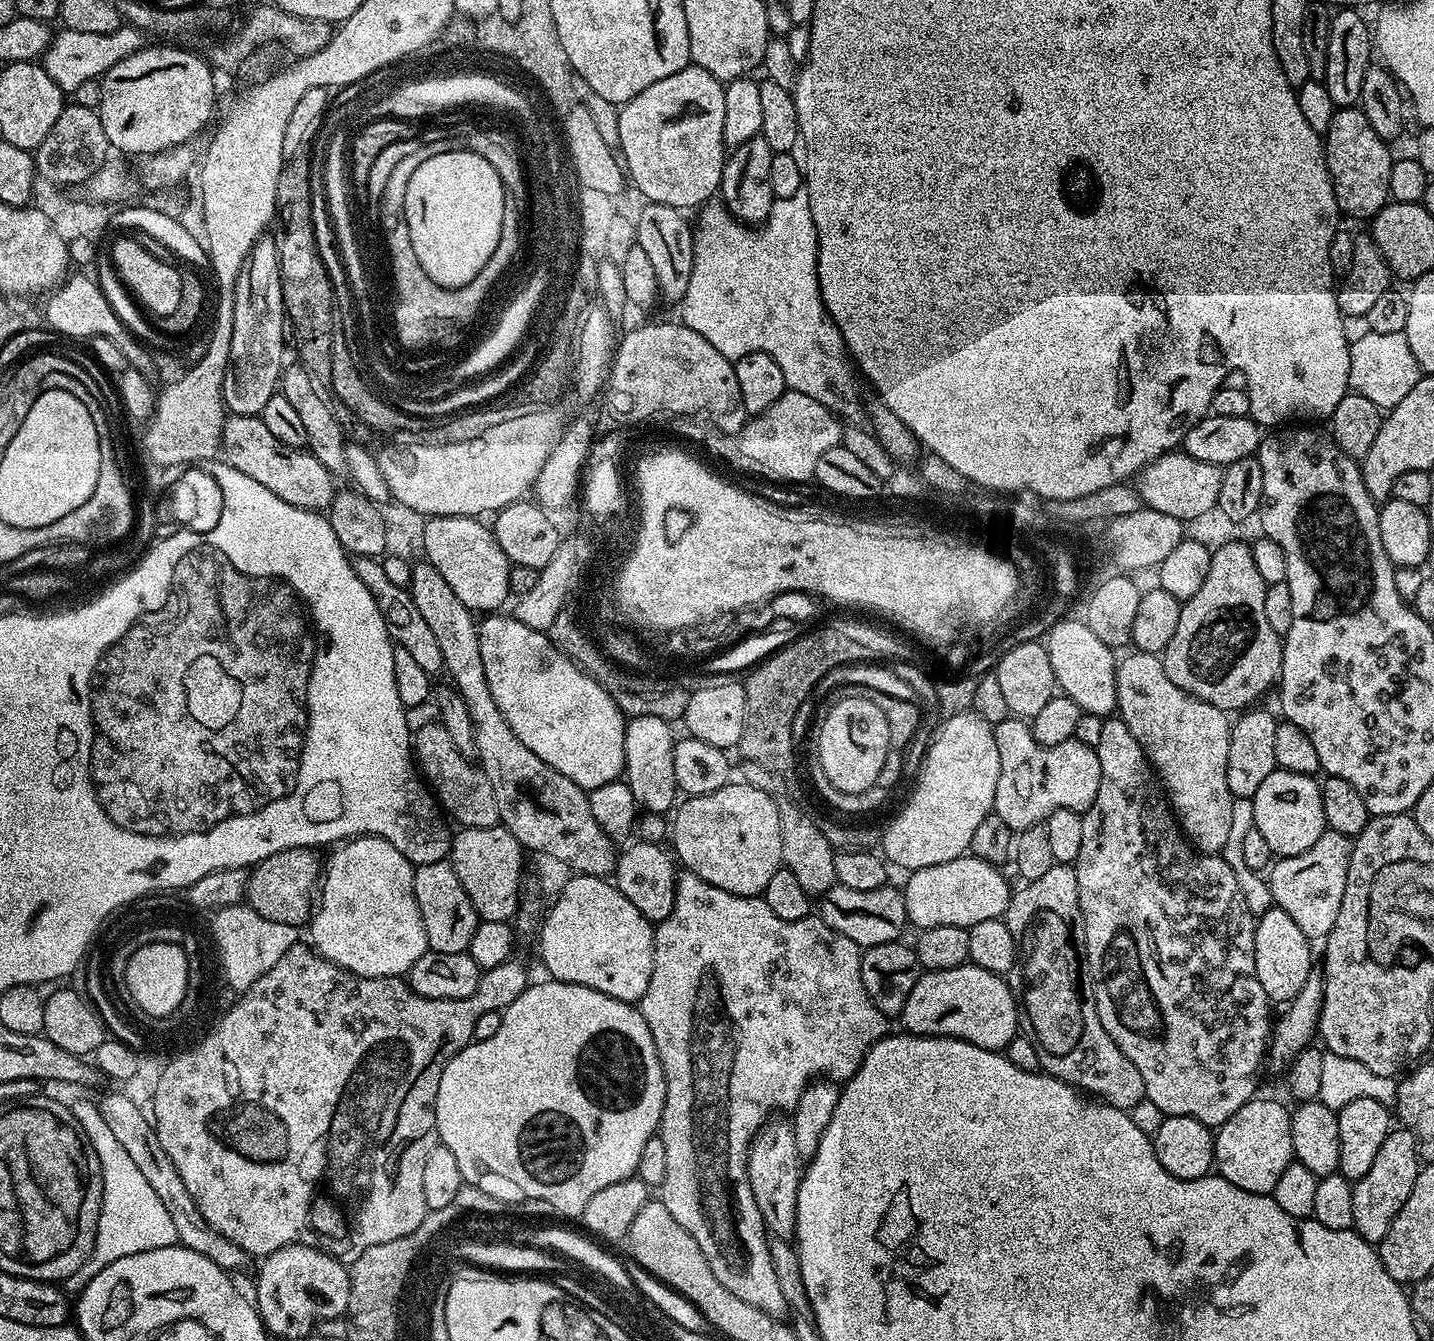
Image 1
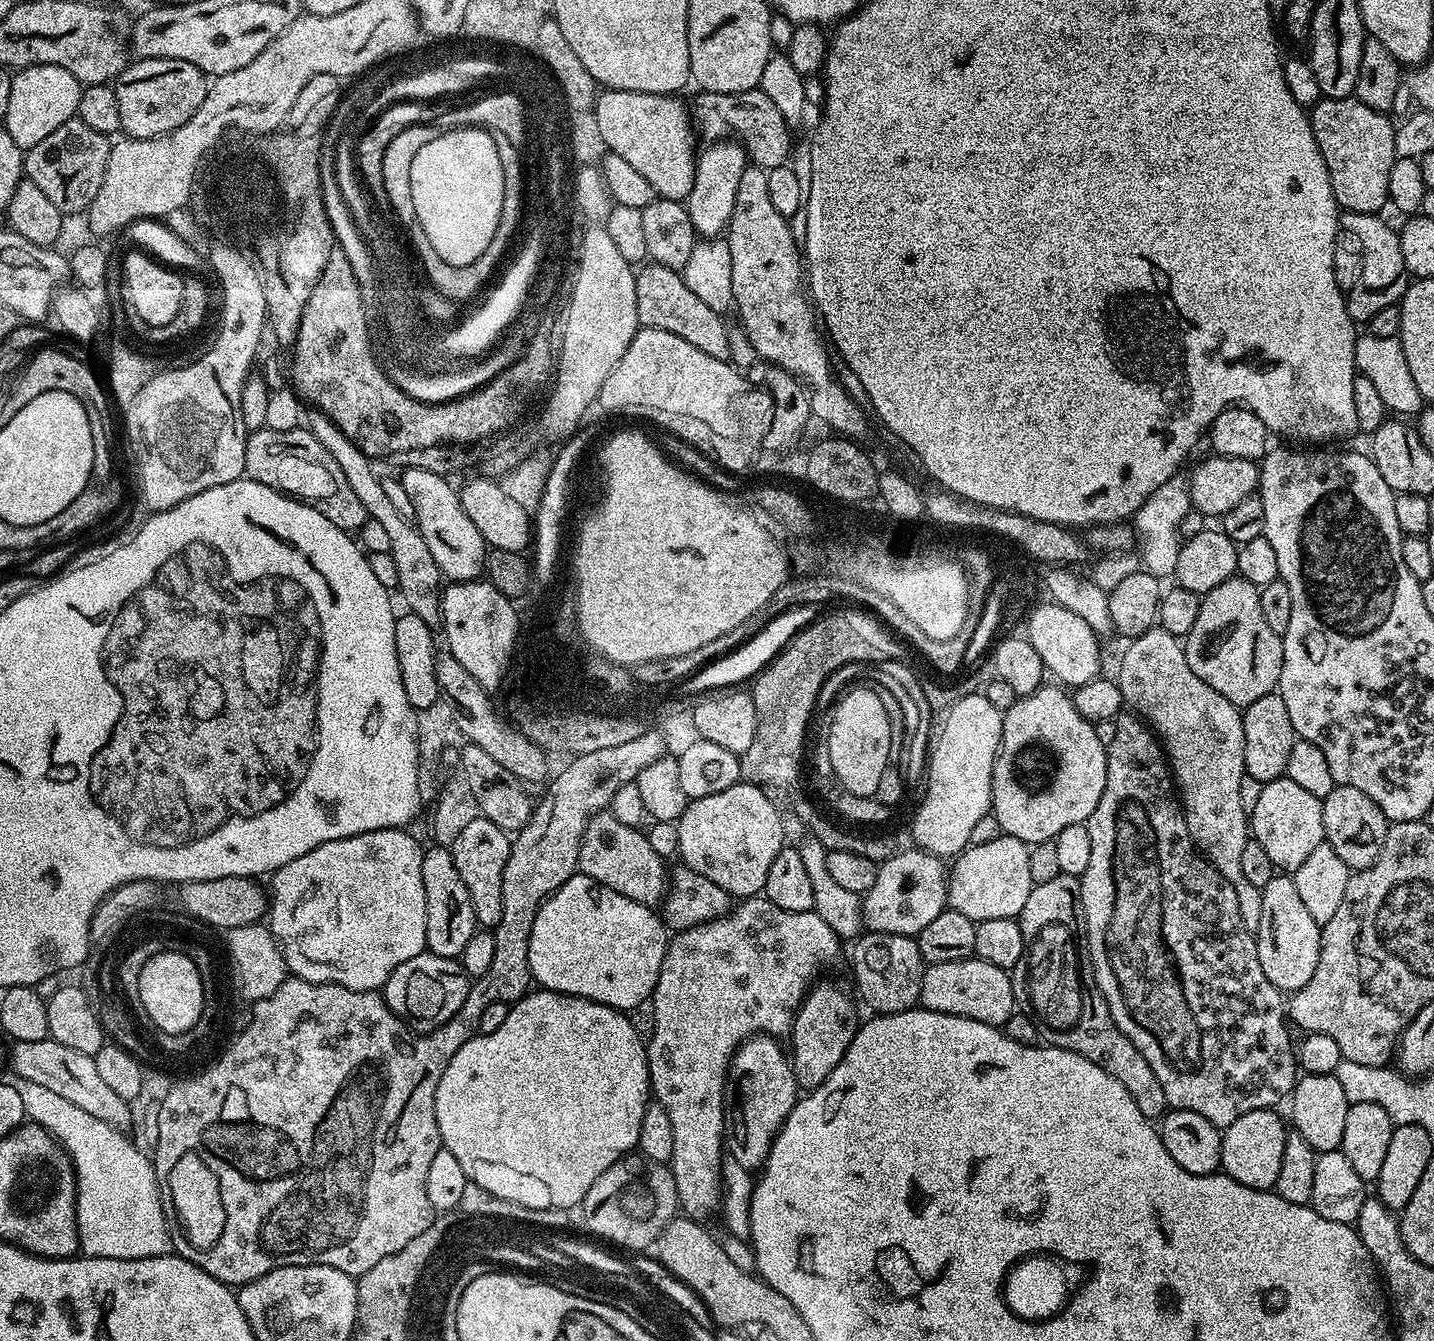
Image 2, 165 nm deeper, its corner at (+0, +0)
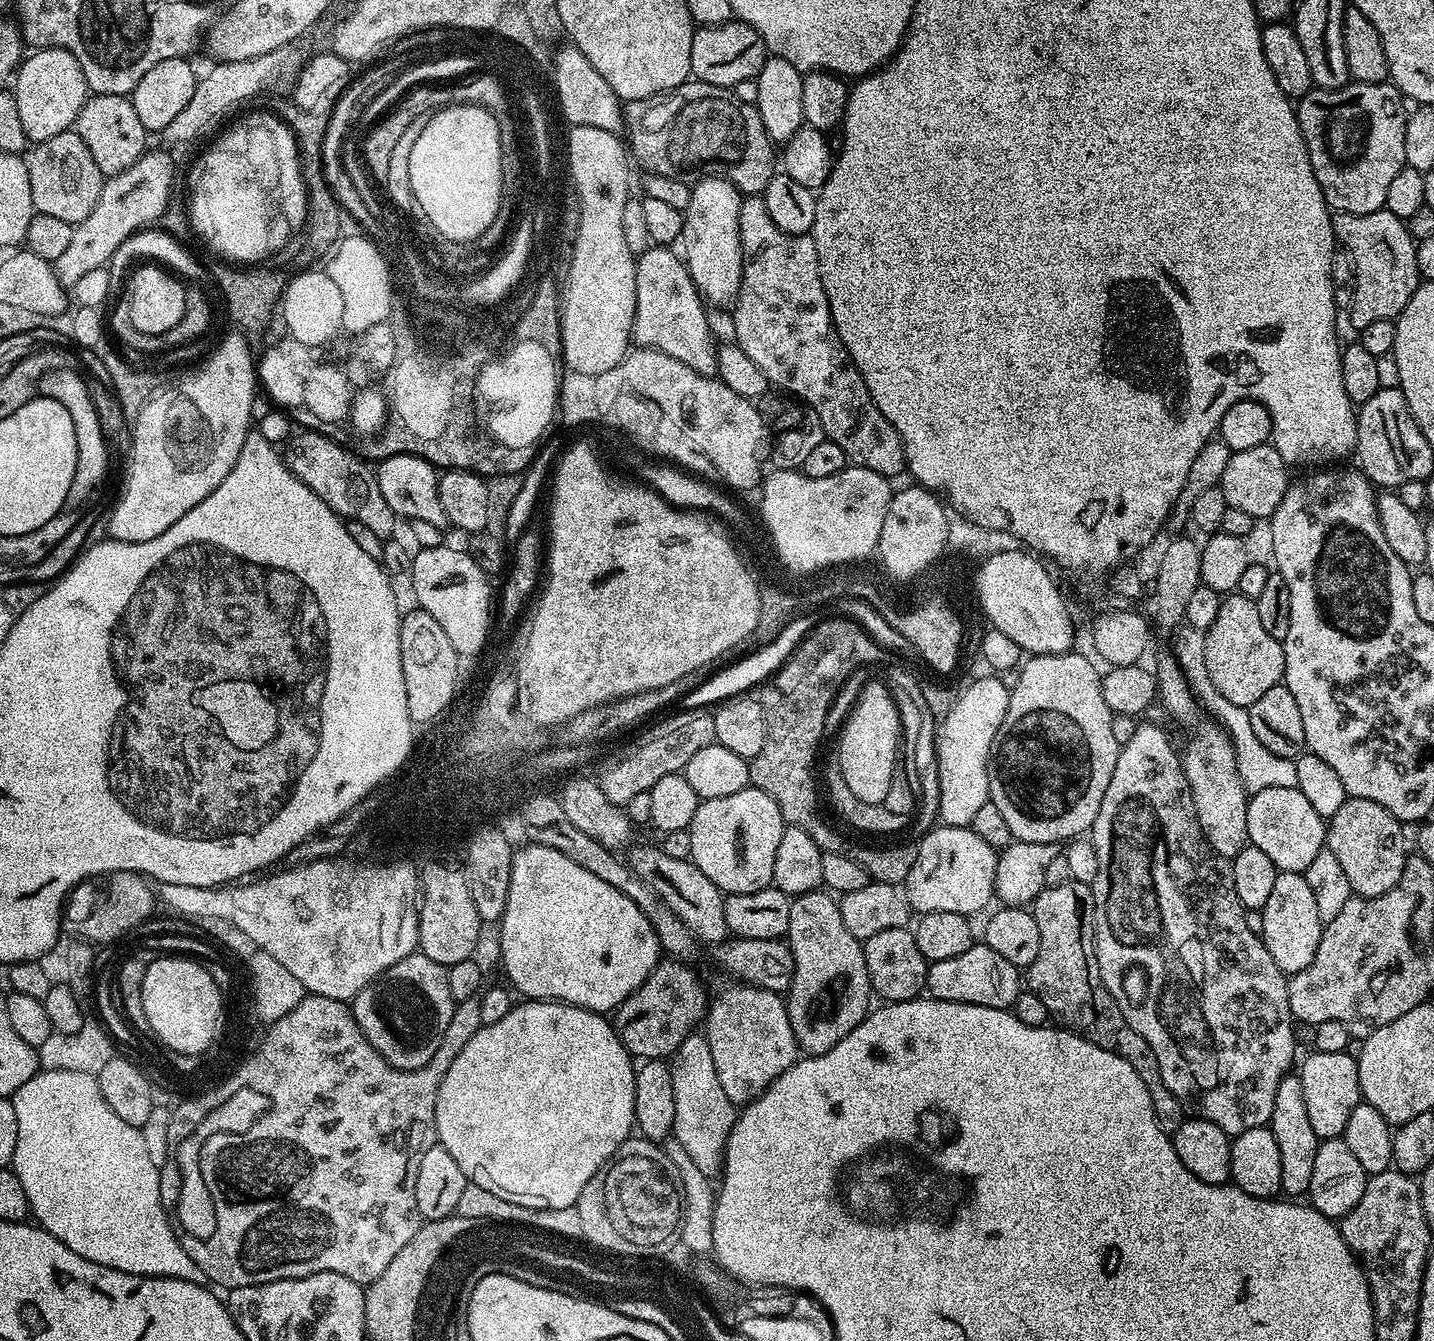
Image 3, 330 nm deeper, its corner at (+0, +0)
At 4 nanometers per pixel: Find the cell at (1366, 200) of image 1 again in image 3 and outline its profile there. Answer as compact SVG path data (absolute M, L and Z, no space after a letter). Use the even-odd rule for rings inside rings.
M1349 82L1341 88L1313 87L1311 92L1299 97L1295 105L1298 126L1310 154L1310 166L1329 209L1333 213L1370 214L1384 208L1390 182L1398 170L1406 167L1406 122L1409 109L1400 89L1391 82L1383 84L1357 84Z

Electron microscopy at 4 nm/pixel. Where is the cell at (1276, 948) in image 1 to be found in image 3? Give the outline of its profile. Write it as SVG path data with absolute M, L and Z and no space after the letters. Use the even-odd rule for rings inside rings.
M1277 871L1274 878L1274 890L1266 906L1259 909L1262 918L1262 939L1270 958L1278 965L1278 970L1286 974L1301 972L1314 962L1322 925L1318 918L1318 905L1314 903L1314 893L1310 891L1310 882L1302 872Z

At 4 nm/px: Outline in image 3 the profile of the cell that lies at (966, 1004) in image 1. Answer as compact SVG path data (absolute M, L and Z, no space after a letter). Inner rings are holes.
M982 942L973 943L972 948L966 950L966 954L958 954L958 958L933 960L928 966L926 992L933 1000L1011 1009L1021 990L1021 969L1006 962L1002 954L994 954L994 950Z

